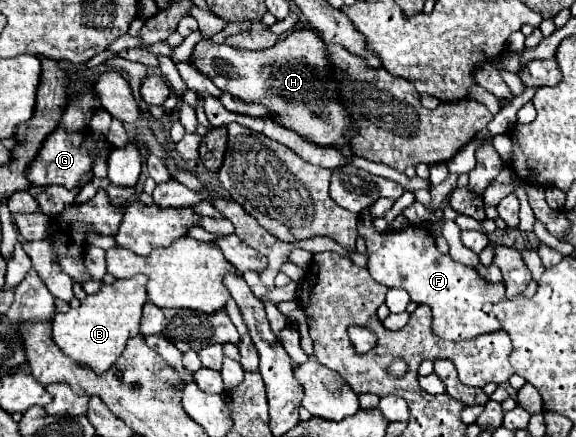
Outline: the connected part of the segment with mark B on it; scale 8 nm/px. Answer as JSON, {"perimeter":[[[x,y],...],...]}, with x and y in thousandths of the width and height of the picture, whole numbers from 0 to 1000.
{"perimeter":[[[238,627],[220,641],[200,641],[196,650],[179,650],[168,673],[141,686],[137,705],[123,705],[116,719],[92,723],[92,783],[109,810],[141,838],[155,838],[165,856],[179,856],[210,815],[224,773],[241,764],[245,705],[255,691],[252,673],[252,627]]]}

